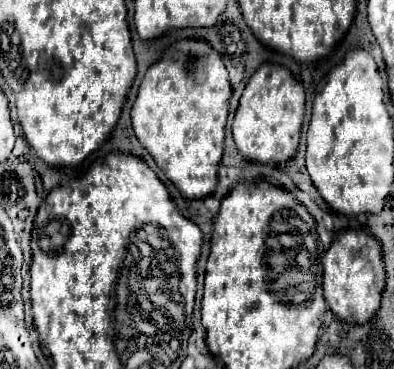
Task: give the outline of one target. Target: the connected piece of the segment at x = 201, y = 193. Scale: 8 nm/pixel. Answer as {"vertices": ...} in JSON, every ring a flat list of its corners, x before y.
{"vertices":[[181,39,153,61,141,81,137,99,131,109,131,123,141,145,155,157,163,173,177,185,183,197,203,199,215,191,217,169,223,155,225,123,229,115,231,85,221,55,203,39]]}

